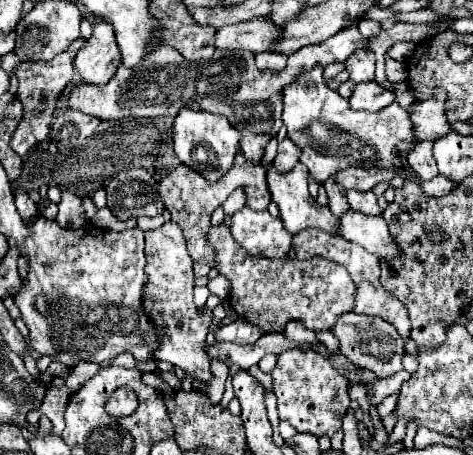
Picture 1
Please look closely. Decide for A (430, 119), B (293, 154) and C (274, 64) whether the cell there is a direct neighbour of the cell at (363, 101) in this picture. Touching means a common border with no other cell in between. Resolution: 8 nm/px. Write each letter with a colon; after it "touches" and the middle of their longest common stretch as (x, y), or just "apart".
A: apart
B: apart
C: apart

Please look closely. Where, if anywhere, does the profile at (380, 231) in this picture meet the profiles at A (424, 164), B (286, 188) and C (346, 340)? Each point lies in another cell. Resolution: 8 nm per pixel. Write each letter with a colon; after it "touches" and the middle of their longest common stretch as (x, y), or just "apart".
A: apart
B: touches (337, 225)
C: apart

